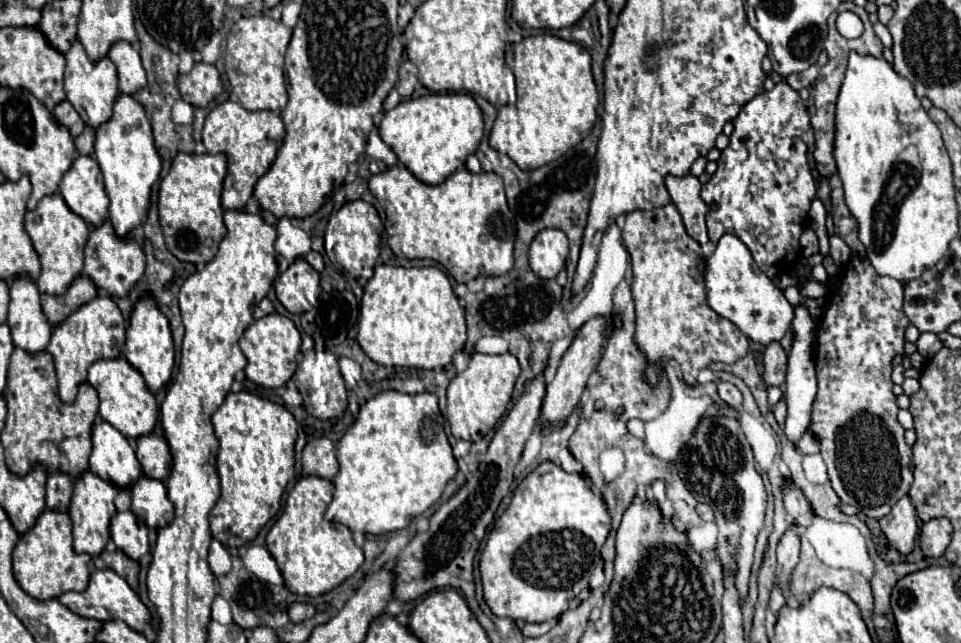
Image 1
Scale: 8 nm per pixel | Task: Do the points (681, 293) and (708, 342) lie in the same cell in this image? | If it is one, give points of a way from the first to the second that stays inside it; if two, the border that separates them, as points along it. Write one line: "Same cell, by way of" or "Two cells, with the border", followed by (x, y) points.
Same cell, by way of (694, 315)

